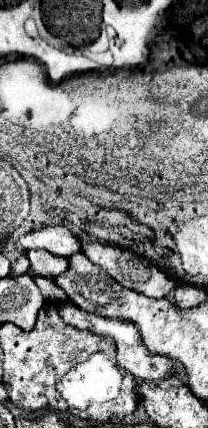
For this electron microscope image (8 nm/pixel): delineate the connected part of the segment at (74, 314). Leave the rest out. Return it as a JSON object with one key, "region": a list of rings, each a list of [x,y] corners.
{"region":[[[60,303],[58,305],[58,311],[62,315],[62,319],[70,325],[76,325],[78,329],[90,329],[92,333],[98,333],[102,337],[112,337],[114,343],[116,343],[116,357],[118,357],[118,365],[124,367],[126,371],[130,371],[138,381],[162,381],[170,375],[176,373],[176,367],[174,367],[174,361],[166,355],[152,355],[146,345],[142,341],[142,335],[138,333],[138,329],[130,323],[124,323],[120,319],[106,319],[106,317],[96,317],[88,311],[82,311],[78,309],[76,305],[72,303]]]}

